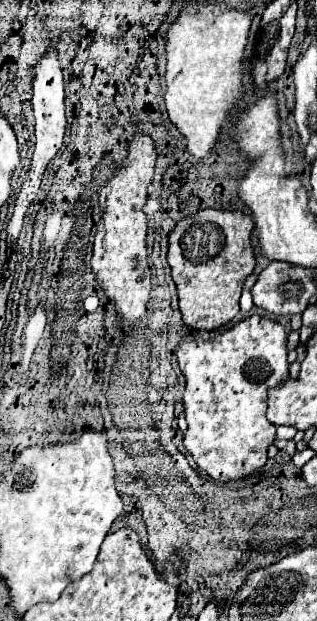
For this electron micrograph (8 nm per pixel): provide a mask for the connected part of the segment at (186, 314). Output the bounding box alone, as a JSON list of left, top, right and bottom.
[168,210,254,330]

